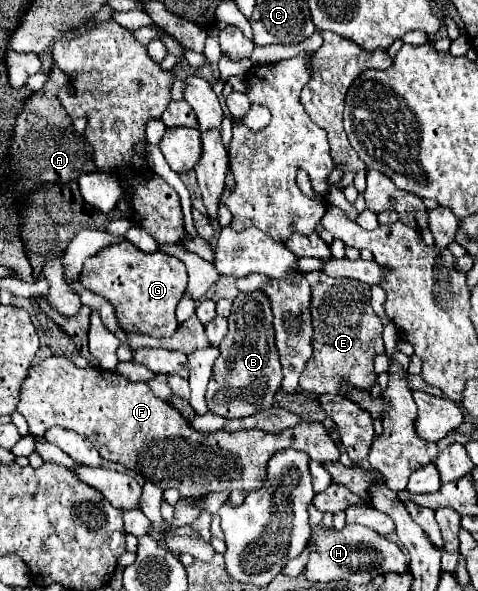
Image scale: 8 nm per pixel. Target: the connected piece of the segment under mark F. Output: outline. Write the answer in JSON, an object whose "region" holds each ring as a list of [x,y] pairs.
{"region":[[[51,356],[31,366],[19,390],[17,412],[27,420],[31,436],[41,438],[51,426],[73,430],[89,438],[105,460],[125,464],[163,490],[177,488],[181,496],[203,496],[221,490],[259,490],[265,482],[267,460],[281,448],[302,450],[311,460],[333,460],[333,440],[321,422],[301,422],[279,434],[267,434],[263,430],[239,430],[235,434],[225,430],[213,434],[195,432],[147,384],[129,382],[109,370],[77,368],[67,356]]]}

